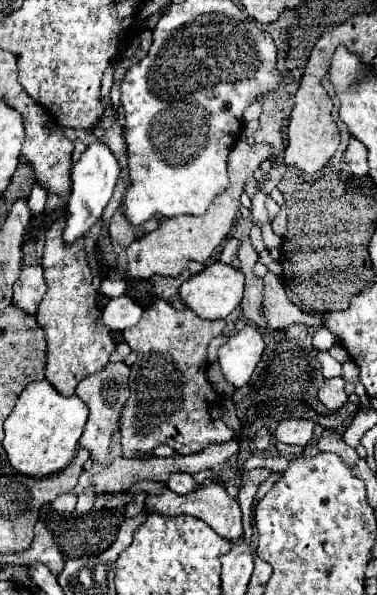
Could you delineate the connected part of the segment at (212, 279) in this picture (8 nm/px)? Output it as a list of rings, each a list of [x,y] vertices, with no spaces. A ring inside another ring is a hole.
[[[212,262],[210,266],[206,266],[200,274],[190,276],[178,290],[180,300],[200,318],[206,320],[218,320],[218,318],[226,318],[242,300],[242,290],[244,290],[244,274],[240,270],[234,270],[228,264],[220,264],[220,262]]]

